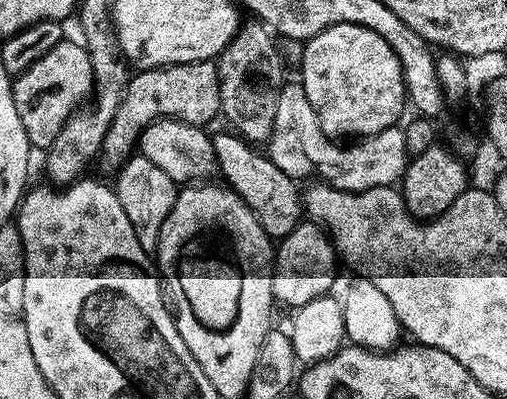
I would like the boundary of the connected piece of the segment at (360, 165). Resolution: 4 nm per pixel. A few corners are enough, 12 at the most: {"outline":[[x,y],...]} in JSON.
{"outline":[[301,81],[277,91],[268,156],[295,180],[354,194],[401,183],[406,131],[342,144]]}

